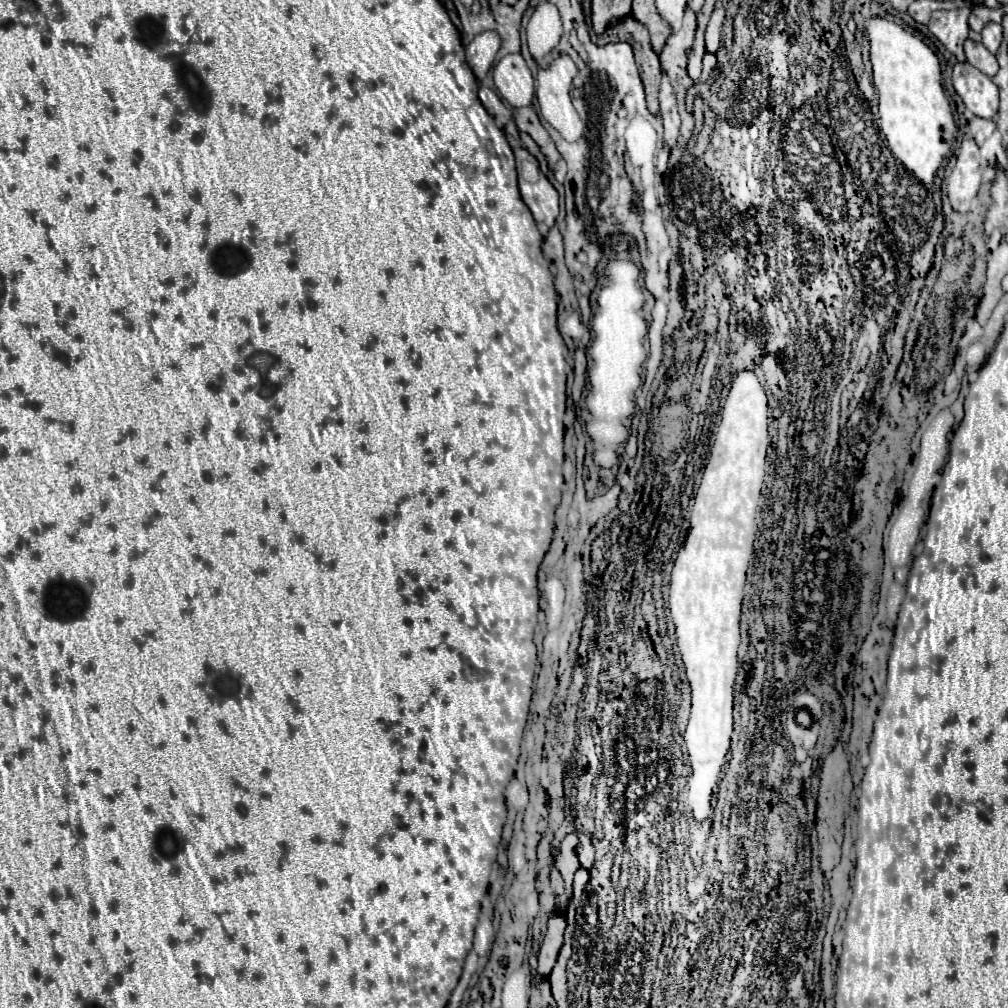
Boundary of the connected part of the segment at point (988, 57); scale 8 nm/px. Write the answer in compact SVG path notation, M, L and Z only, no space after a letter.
M967 40L965 42L965 56L967 56L967 62L971 66L975 66L977 70L981 70L989 78L993 78L997 74L997 70L999 70L995 54L991 54L983 44L977 44L973 40Z

